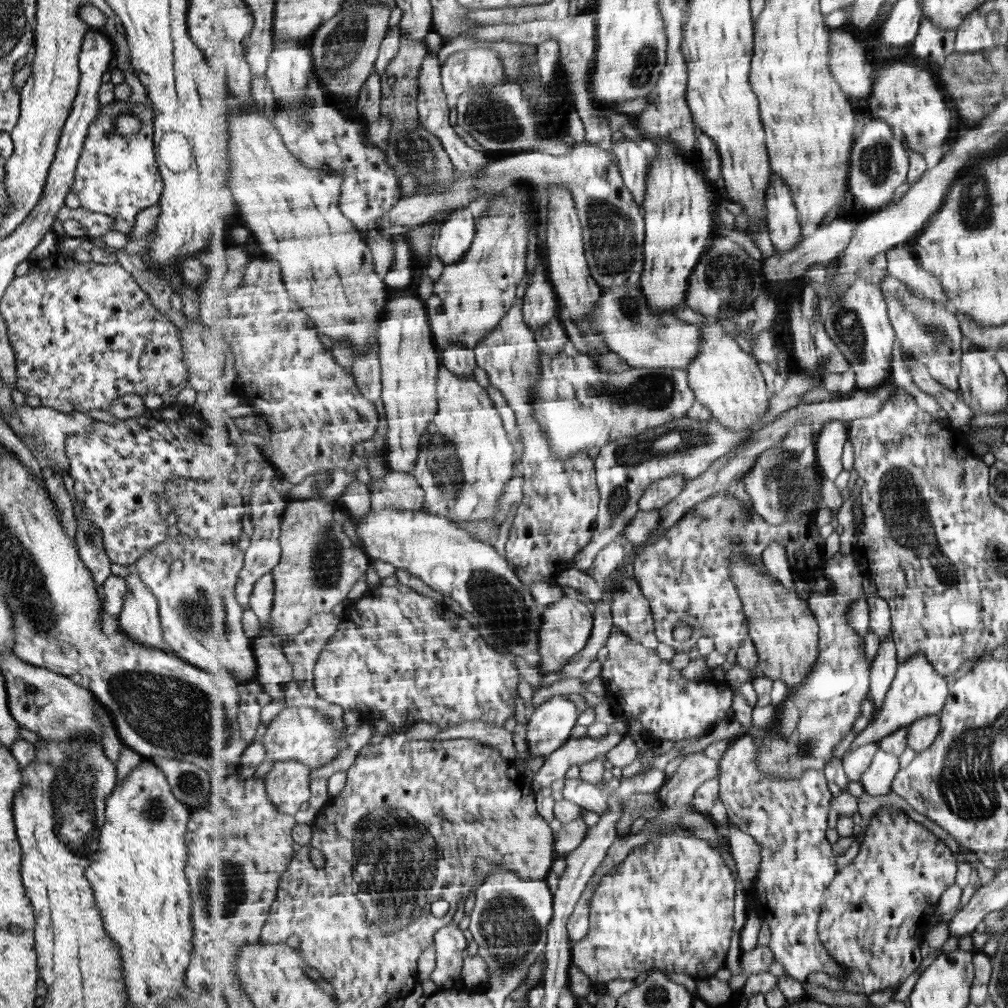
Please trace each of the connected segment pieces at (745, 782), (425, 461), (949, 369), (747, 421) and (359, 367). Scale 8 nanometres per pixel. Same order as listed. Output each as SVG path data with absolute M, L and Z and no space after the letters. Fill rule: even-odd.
M743 735L731 742L719 761L721 801L728 818L743 832L754 836L762 848L762 863L752 889L755 898L753 909L769 924L769 948L773 951L776 961L786 968L790 978L803 983L819 972L832 978L842 978L846 976L846 966L831 956L819 936L824 894L839 872L832 842L827 836L829 817L833 811L833 794L827 786L825 774L821 771L811 769L799 777L767 775L765 771L761 771L759 752L761 745L755 742L755 738Z
M441 357L438 372L438 397L440 410L432 420L427 432L421 436L419 458L414 475L421 488L426 492L423 511L439 516L446 516L461 524L471 521L496 519L500 498L504 495L512 474L513 462L516 461L515 445L511 444L510 434L503 428L503 420L487 390L476 379L466 379L451 372Z
M889 273L878 283L885 303L888 305L888 314L897 332L897 338L901 341L902 346L907 348L906 352L914 360L926 364L935 380L947 386L947 389L959 392L961 388L959 375L962 371L962 356L965 354L966 345L956 312L943 305L937 305L935 300L913 292L913 288Z
M715 321L701 326L704 345L699 356L686 368L697 401L711 411L712 420L739 433L751 430L769 410L769 388L757 360Z
M371 349L364 355L354 359L353 370L361 393L369 400L382 400L382 364L380 353L377 349Z

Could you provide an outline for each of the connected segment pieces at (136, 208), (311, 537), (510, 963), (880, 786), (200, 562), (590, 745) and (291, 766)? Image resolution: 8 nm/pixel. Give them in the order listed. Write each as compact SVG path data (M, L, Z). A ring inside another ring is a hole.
M116 104L110 112L97 114L91 126L87 129L77 164L75 165L73 182L70 192L77 196L81 208L105 214L113 220L123 220L127 224L133 224L135 214L153 204L158 204L158 198L162 191L162 180L159 176L152 147L152 110L150 106L137 106L136 104ZM134 114L140 120L140 129L132 135L124 137L114 127L117 115Z
M305 499L289 502L282 518L281 530L282 557L280 563L272 571L276 584L272 630L267 632L267 635L271 634L276 643L279 640L303 634L311 622L318 619L319 614L331 613L335 606L339 606L349 596L353 586L361 580L363 574L366 574L373 561L366 553L361 541L358 540L358 544L355 545L355 542L345 534L333 503L327 500Z
M497 868L475 892L469 929L485 960L489 978L500 972L531 966L548 943L548 926L554 917L554 894L543 880L524 880L509 868Z
M881 749L875 755L868 772L861 778L865 793L871 796L889 794L899 772L898 756Z
M177 535L144 552L133 564L157 603L162 639L177 658L207 673L228 671L242 684L258 678L253 625L236 595L245 547Z
M609 733L603 738L571 738L559 750L545 757L544 765L534 776L541 788L550 787L555 780L565 779L570 766L581 767L587 762L605 757L627 736L627 733Z
M295 760L277 761L265 776L269 800L279 812L294 816L311 798L309 776L314 770Z

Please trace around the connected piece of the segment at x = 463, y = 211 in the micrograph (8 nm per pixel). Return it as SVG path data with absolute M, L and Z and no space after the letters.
M468 206L454 209L440 224L440 235L435 242L435 255L439 256L445 266L459 264L471 252L470 248L477 232L473 209Z

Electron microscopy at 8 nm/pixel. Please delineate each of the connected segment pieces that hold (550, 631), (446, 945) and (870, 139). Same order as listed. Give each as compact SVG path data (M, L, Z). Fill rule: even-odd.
M563 596L546 606L543 614L543 624L540 626L540 671L543 674L555 672L567 666L573 656L584 650L588 640L592 638L595 616L589 606L581 600Z
M451 921L435 935L436 967L430 978L438 989L451 989L459 984L467 938L457 922Z
M869 115L868 122L860 126L856 143L852 148L853 160L851 160L851 192L855 200L869 208L882 208L887 206L895 198L895 192L899 186L908 182L910 171L909 150L903 146L895 134L892 126L879 118Z

